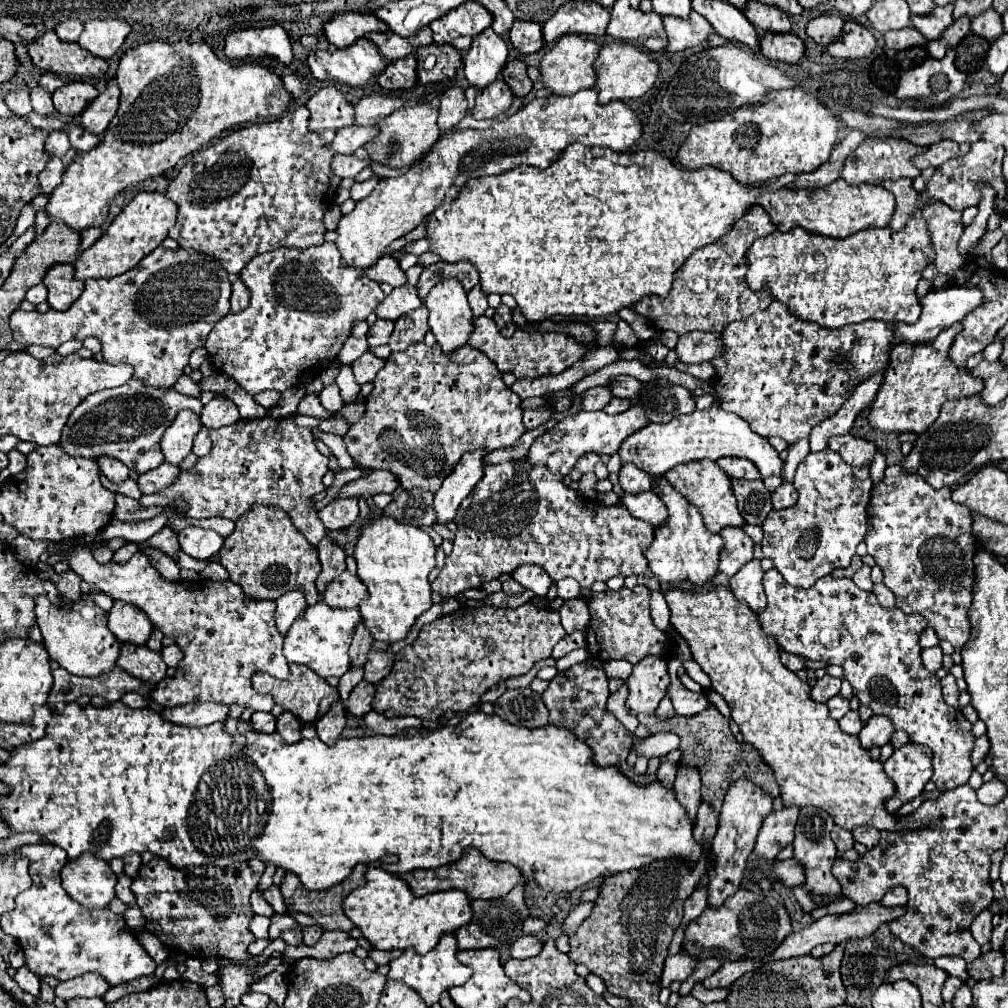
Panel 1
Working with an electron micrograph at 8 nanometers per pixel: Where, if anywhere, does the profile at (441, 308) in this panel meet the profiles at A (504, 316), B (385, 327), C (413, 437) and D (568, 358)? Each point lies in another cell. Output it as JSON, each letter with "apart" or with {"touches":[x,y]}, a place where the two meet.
{"A":"apart","B":"apart","C":{"touches":[450,353]},"D":{"touches":[472,331]}}

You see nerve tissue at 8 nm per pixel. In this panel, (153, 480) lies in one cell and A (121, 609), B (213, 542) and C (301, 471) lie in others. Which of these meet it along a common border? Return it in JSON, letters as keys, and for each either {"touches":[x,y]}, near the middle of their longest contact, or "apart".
{"A":"apart","B":"apart","C":{"touches":[165,488]}}

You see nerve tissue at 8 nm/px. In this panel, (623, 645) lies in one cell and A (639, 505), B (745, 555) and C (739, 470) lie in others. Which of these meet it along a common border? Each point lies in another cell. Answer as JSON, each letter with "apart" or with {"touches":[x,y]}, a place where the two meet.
{"A":"apart","B":"apart","C":"apart"}

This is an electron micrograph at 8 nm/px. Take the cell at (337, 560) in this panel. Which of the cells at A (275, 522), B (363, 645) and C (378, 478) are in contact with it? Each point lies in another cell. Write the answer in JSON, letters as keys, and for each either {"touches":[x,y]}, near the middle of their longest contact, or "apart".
{"A":{"touches":[318,573]},"B":"apart","C":"apart"}

